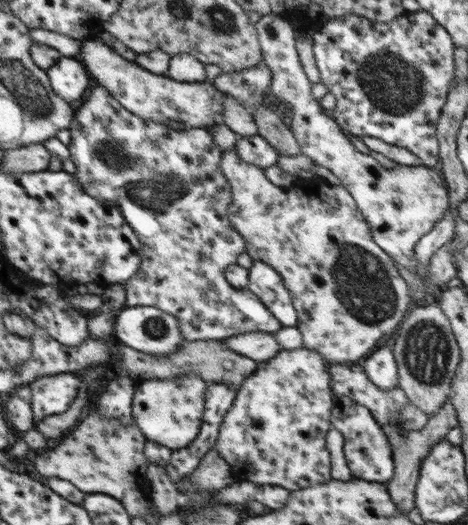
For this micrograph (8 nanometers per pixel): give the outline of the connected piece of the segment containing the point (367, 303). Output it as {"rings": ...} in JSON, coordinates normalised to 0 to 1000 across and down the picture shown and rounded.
{"rings":[[[504,278],[476,290],[470,320],[472,328],[476,328],[476,335],[481,335],[485,347],[489,347],[494,370],[498,370],[498,379],[494,379],[483,410],[489,429],[502,434],[504,442],[521,455],[524,480],[530,488],[536,488],[543,497],[558,495],[558,499],[575,503],[579,510],[600,526],[605,543],[618,554],[620,571],[626,575],[635,596],[632,623],[645,636],[647,661],[682,672],[694,686],[703,686],[707,695],[746,695],[754,690],[763,690],[767,682],[786,680],[797,670],[797,663],[810,655],[810,648],[814,648],[818,640],[827,640],[827,636],[850,625],[870,594],[882,587],[889,577],[880,570],[876,549],[848,516],[844,497],[797,459],[791,432],[784,429],[774,406],[765,400],[761,383],[752,375],[746,375],[748,370],[741,366],[739,358],[733,352],[712,354],[712,350],[705,350],[694,341],[677,337],[652,345],[635,341],[632,347],[626,347],[624,354],[618,356],[592,354],[566,335],[566,322],[553,320],[549,312],[528,312],[524,305],[515,305],[511,293],[506,293]]]}

